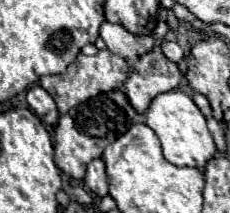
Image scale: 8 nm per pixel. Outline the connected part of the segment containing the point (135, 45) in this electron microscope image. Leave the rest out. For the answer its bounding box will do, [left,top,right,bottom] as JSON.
[99,21,153,59]

